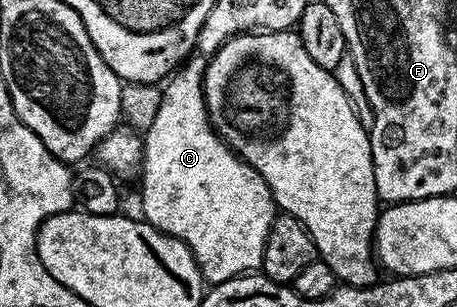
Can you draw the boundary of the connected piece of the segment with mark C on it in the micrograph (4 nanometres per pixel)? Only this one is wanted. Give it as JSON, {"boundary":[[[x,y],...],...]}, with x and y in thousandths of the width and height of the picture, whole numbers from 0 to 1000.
{"boundary":[[[420,179],[363,264],[354,290],[350,355],[311,446],[309,622],[322,726],[365,769],[400,782],[422,827],[446,915],[468,932],[512,899],[573,876],[580,788],[593,726],[606,700],[606,668],[580,580],[571,580],[554,541],[538,534],[462,414],[462,391],[453,381],[453,339],[444,326],[446,218],[446,186]]]}

